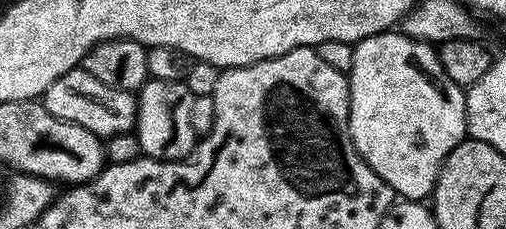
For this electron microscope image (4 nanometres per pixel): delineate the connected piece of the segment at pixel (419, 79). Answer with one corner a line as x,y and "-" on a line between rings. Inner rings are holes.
386,32
375,36
367,36
354,45
353,51
355,52
355,60
351,64
347,75
349,79
349,135
359,152
359,156
363,156
365,163
393,189
394,195
405,200
428,199
433,193
441,166
445,163
445,157
459,143
465,141
467,137
467,123
465,120
466,91
459,84
455,84
455,80
451,80
451,76
447,76
447,72
443,72
443,64
439,60
436,49
430,43
420,42
406,34

